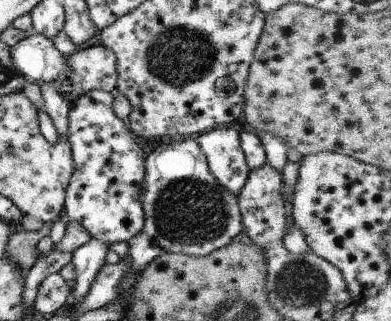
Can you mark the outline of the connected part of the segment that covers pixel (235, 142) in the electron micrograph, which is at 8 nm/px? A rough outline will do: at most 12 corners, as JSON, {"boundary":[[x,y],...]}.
{"boundary":[[239,134],[194,137],[215,181],[235,196],[249,171]]}

